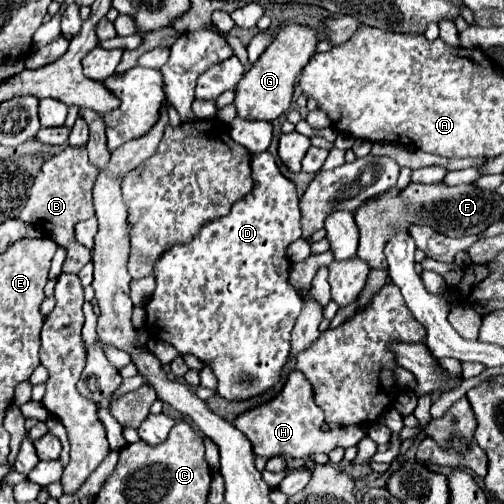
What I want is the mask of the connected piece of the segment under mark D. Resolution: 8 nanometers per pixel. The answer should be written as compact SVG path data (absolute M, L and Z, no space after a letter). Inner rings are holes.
M260 152L252 156L252 178L254 180L254 188L248 196L240 198L238 202L232 204L232 210L222 216L222 218L216 218L216 220L210 220L206 222L200 232L196 234L196 238L188 244L174 244L170 250L166 250L164 254L158 256L156 264L154 264L154 276L156 276L156 290L154 294L150 296L150 300L144 304L144 310L146 310L146 324L148 324L148 330L152 334L154 340L160 340L160 342L168 342L172 344L180 354L194 354L196 358L200 358L204 364L208 364L214 372L214 376L218 378L218 394L226 400L248 400L248 398L254 398L254 396L260 396L264 392L268 392L270 388L274 388L278 382L280 382L280 374L282 374L282 368L288 360L288 348L290 348L290 332L296 324L296 318L300 316L300 310L302 310L302 296L296 292L296 288L290 284L290 260L286 256L286 248L298 240L302 236L302 224L300 224L300 208L298 208L298 192L296 192L296 186L284 178L276 166L276 160L270 152ZM200 264L206 268L208 274L212 276L200 276Z

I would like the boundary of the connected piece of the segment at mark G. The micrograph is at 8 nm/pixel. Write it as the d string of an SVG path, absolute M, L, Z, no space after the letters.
M292 24L280 30L280 34L274 38L274 42L264 50L264 54L256 60L256 64L242 76L242 80L236 86L236 116L248 122L254 120L266 120L272 122L278 116L286 114L292 102L294 86L298 80L298 74L308 64L316 50L316 32L308 26Z

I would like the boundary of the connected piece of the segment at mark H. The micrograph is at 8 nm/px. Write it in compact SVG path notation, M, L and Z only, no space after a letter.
M294 370L294 372L290 372L288 382L284 384L282 392L272 402L262 404L262 406L238 416L234 426L252 442L254 454L264 456L264 458L282 456L282 454L290 456L290 458L304 458L304 456L308 458L310 454L316 454L316 452L328 454L334 448L347 449L358 446L358 442L367 435L361 425L350 425L322 432L320 430L322 422L324 422L324 414L312 400L312 388L310 388L308 380L304 380L302 372Z

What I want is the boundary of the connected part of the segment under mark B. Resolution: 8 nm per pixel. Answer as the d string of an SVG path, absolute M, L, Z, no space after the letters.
M66 146L62 152L54 154L50 160L44 162L42 170L34 178L34 186L30 190L26 206L18 214L20 220L28 224L36 224L50 240L54 240L60 248L66 250L66 260L62 264L62 272L66 274L78 274L92 260L90 250L76 242L74 226L76 222L94 216L92 186L96 176L98 176L98 168L88 160L86 148Z

